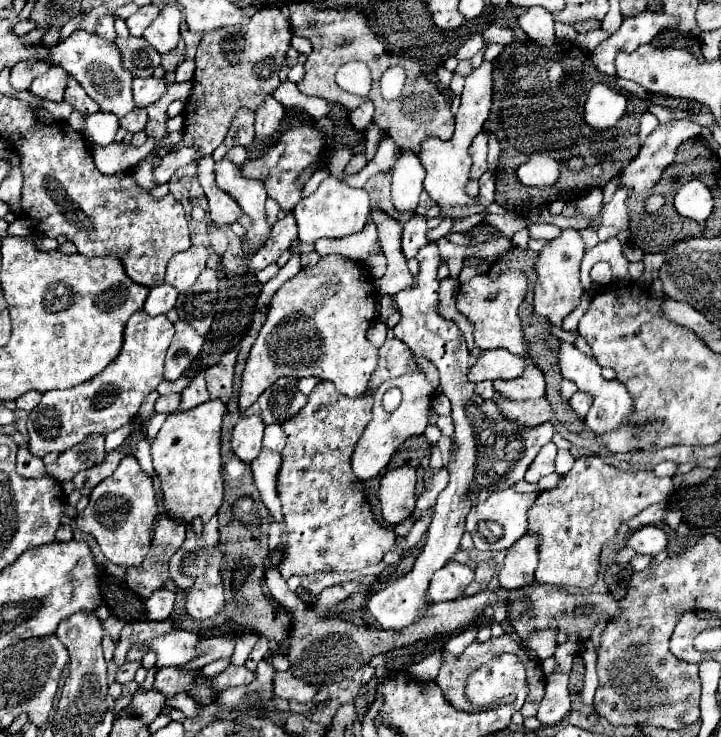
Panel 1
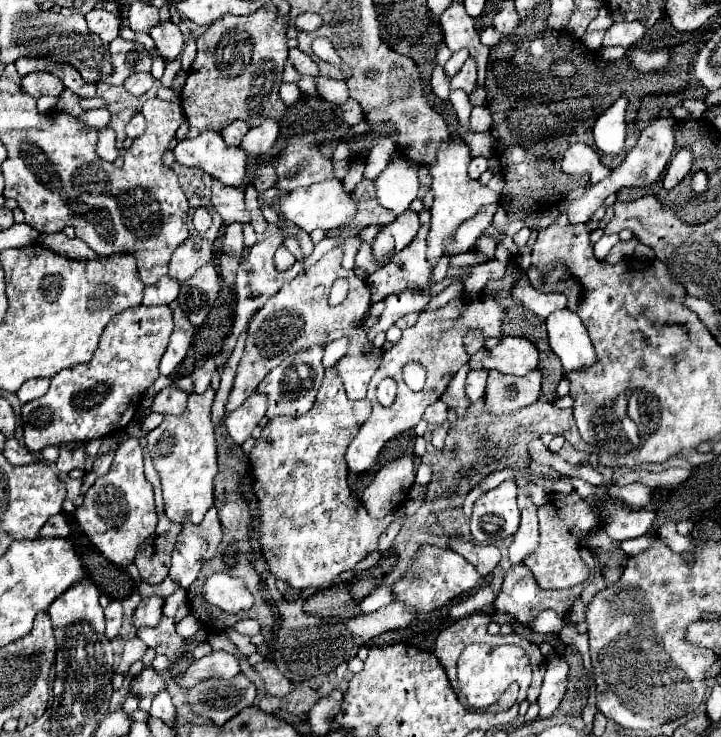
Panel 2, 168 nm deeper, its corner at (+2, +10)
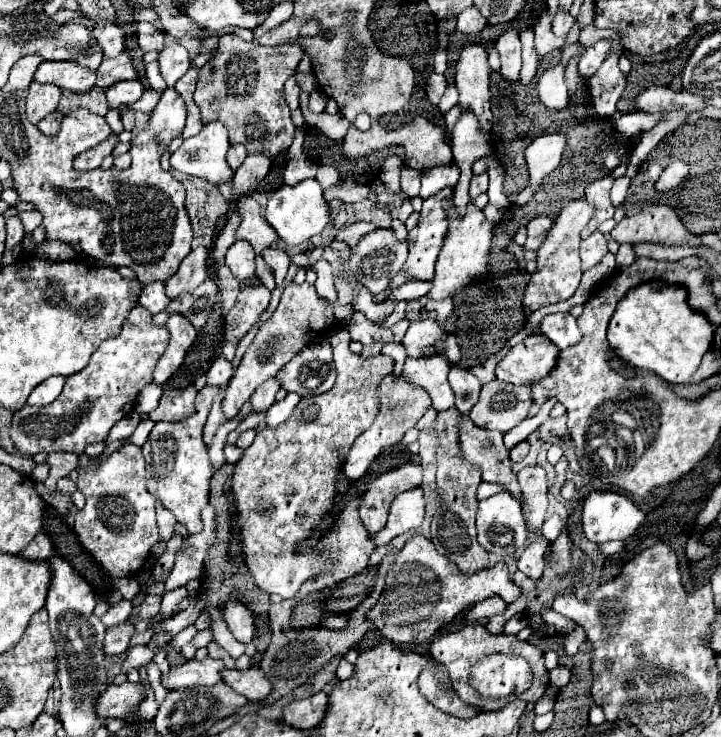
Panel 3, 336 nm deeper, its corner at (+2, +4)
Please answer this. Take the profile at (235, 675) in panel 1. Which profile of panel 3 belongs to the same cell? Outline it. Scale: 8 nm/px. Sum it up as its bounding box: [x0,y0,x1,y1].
[162,657,224,689]

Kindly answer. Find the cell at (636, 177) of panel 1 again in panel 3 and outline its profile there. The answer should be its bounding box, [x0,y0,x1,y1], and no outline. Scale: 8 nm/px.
[524,199,594,311]

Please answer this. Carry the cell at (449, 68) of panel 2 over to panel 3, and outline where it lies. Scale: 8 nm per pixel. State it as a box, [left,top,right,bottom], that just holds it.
[440,81,458,113]

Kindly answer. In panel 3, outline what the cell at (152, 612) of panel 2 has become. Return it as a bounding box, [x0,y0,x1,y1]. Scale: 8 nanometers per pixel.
[104,621,134,655]

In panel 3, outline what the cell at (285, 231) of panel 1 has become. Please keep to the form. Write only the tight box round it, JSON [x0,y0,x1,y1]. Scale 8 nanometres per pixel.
[222,283,272,361]

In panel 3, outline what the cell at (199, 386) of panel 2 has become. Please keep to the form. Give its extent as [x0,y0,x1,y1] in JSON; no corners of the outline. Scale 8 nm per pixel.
[206,359,232,385]

